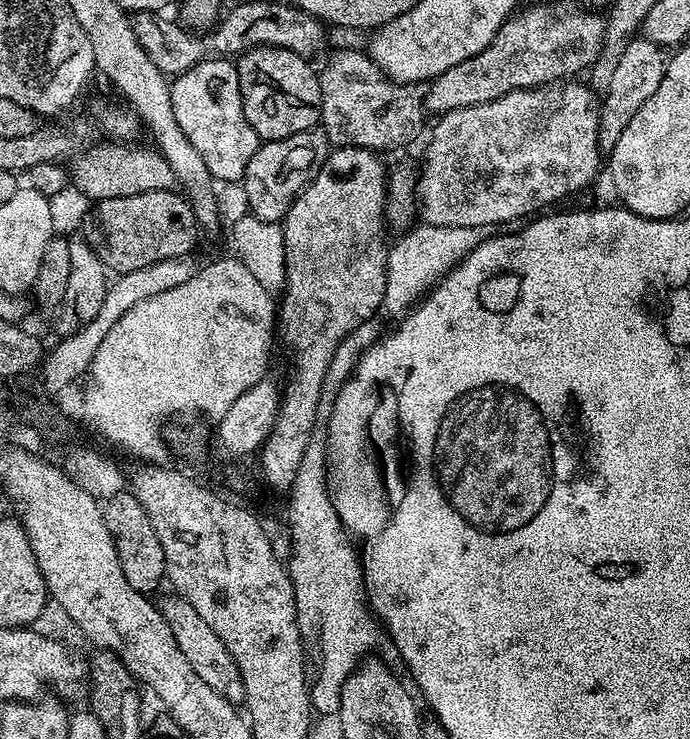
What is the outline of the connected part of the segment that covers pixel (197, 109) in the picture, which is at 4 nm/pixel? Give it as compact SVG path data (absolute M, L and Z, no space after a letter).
M228 58L203 60L175 77L171 85L174 118L178 118L178 126L182 126L182 134L190 138L194 150L202 154L213 181L243 181L246 166L262 141L250 122L246 122L235 63Z

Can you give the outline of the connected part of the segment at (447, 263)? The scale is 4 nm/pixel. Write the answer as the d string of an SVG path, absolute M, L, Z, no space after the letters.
M417 223L395 245L388 249L386 266L386 294L383 311L400 318L405 315L442 277L472 253L481 242L479 228L466 226L434 226Z

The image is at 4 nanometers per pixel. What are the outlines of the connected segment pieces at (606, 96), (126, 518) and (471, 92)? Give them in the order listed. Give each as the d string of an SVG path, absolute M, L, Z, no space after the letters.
M632 38L622 50L618 62L611 65L612 73L608 76L608 89L602 92L600 102L600 125L598 126L598 142L600 143L601 153L610 154L622 138L622 130L630 126L630 118L642 110L646 103L646 98L658 90L658 82L662 82L666 56L661 45L650 42L643 38Z
M123 490L105 499L102 504L106 518L106 530L114 538L114 546L118 550L118 562L122 562L122 574L126 574L126 582L134 586L134 590L145 594L152 591L166 580L166 562L162 554L162 542L158 542L158 534L154 534L154 526L150 526L150 518L146 518L146 510L142 510L142 502Z
M536 4L526 8L517 11L502 25L490 47L474 54L474 58L466 58L466 62L458 62L458 66L450 66L446 74L438 74L432 79L424 94L424 106L429 113L443 114L466 106L478 106L482 102L494 102L494 98L502 98L502 94L523 88L552 86L579 77L576 76L579 72L586 71L596 59L601 59L606 23L601 13L599 16L596 12L587 12L576 4L560 4L557 8L552 4Z

